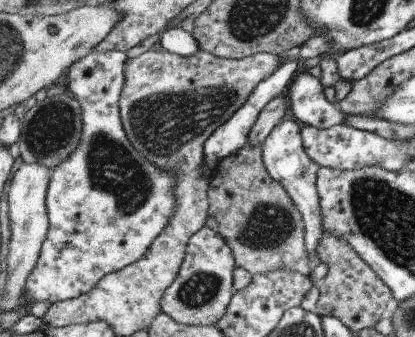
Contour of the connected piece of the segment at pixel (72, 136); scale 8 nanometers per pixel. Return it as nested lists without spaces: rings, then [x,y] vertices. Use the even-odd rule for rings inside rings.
[[[65,92],[62,95],[42,99],[26,111],[21,122],[16,153],[24,163],[42,163],[53,170],[74,153],[80,139],[82,139],[82,109],[78,100],[69,92]]]

